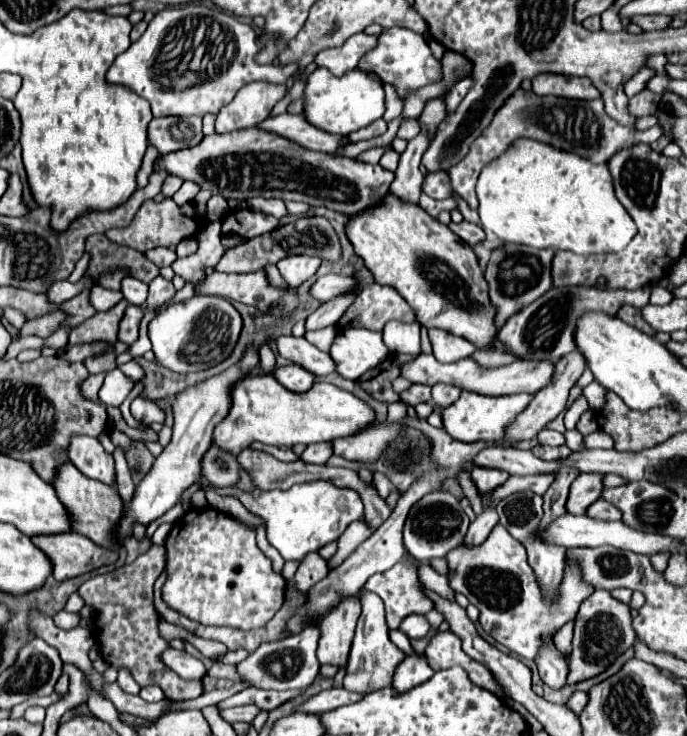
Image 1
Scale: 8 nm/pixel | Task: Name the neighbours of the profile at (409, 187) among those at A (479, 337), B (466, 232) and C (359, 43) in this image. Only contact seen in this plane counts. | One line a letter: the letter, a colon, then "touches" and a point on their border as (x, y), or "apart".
A: touches (402, 200)
B: apart
C: apart

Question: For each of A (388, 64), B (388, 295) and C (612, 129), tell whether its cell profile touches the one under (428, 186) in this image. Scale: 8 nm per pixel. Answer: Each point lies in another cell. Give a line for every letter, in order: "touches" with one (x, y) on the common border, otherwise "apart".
A: apart
B: apart
C: touches (449, 181)

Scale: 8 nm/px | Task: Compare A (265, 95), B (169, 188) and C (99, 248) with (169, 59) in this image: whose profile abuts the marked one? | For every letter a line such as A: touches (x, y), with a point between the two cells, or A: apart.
A: touches (246, 84)
B: apart
C: apart

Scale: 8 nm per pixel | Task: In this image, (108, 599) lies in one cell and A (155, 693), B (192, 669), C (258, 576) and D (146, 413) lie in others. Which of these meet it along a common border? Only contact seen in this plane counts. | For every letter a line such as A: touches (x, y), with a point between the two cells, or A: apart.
A: touches (157, 686)
B: touches (173, 670)
C: touches (165, 556)
D: apart

